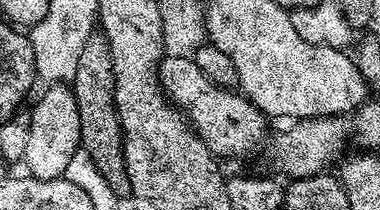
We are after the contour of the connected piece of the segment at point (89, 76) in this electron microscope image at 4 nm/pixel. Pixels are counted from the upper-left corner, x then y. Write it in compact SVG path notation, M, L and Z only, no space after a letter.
M92 34L77 58L75 79L69 87L77 98L77 112L81 114L82 151L93 158L93 166L101 172L101 178L116 194L127 194L131 183L127 177L127 167L123 157L123 131L119 125L119 115L115 109L115 79L113 78L113 54L109 54L107 39L101 34Z

